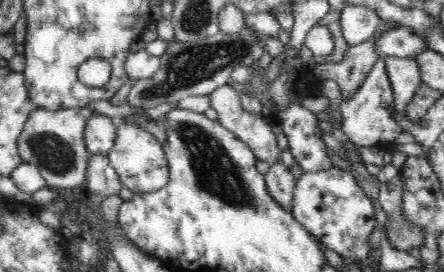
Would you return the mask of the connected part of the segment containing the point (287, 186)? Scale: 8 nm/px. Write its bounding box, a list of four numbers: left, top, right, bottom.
[264,159,296,210]

